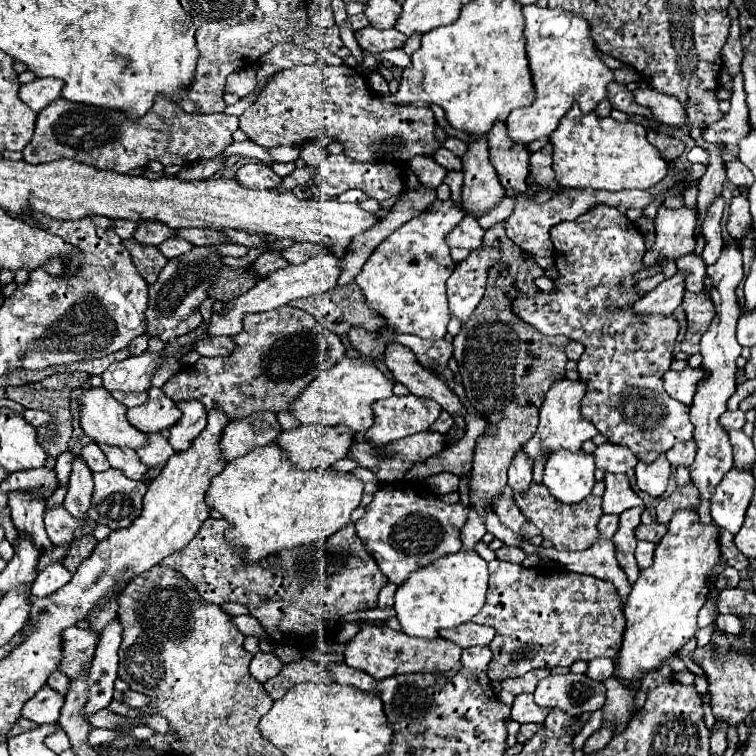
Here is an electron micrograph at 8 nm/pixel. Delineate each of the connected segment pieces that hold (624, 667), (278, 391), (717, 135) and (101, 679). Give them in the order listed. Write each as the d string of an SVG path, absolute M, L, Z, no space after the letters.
M680 509L674 513L674 517L668 523L668 533L662 537L662 541L656 547L654 563L640 571L638 581L632 585L632 593L628 597L624 615L626 615L626 629L624 629L624 641L618 653L618 669L620 679L626 681L640 681L646 673L660 667L662 659L672 657L684 643L694 637L698 625L696 617L702 605L708 601L708 579L712 575L712 569L722 561L720 557L720 529L710 523L700 523L700 517L696 509Z
M296 307L246 315L244 331L232 339L236 341L236 351L232 355L198 359L190 369L168 379L162 391L176 403L196 399L208 411L218 407L232 421L262 409L280 413L288 411L298 393L302 393L312 379L338 359L346 357L340 337L326 331L316 317Z
M734 75L734 93L730 99L730 111L710 125L702 137L708 143L726 143L736 145L744 133L748 133L748 109L744 105L744 89L742 89L742 75Z
M112 621L108 629L100 635L94 661L92 661L92 673L88 677L90 685L90 697L88 697L88 709L84 713L92 715L94 711L100 711L110 705L112 693L114 693L114 681L118 679L118 647L122 641L120 623Z

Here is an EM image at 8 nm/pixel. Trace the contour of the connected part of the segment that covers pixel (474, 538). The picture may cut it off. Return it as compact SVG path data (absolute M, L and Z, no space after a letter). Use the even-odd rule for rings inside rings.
M470 509L466 523L460 527L460 537L462 537L464 549L474 549L474 545L482 539L484 533L486 533L484 519L474 509Z

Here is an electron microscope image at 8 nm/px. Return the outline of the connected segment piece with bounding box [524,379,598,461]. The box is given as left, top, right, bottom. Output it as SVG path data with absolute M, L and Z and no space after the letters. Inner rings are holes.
M562 379L556 381L550 391L544 397L542 409L540 409L540 423L536 429L536 435L524 445L524 451L532 457L532 461L536 461L540 455L548 455L552 453L552 449L580 449L584 441L592 439L598 435L598 429L586 421L580 413L582 409L582 397L586 395L588 387L578 379L578 381L570 381L570 379Z

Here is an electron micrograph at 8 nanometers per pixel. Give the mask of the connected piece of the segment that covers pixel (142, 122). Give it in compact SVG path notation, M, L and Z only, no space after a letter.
M156 95L152 109L136 121L130 121L126 113L120 113L118 109L56 99L38 113L34 137L24 147L22 159L32 165L74 159L78 163L116 173L144 169L150 161L184 167L200 159L212 159L220 155L232 143L232 133L236 129L238 117L230 117L226 113L186 113L166 95Z

